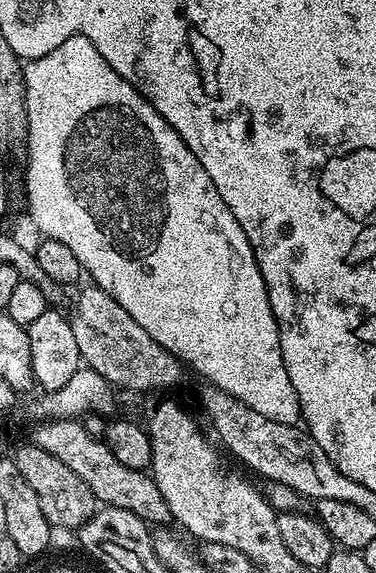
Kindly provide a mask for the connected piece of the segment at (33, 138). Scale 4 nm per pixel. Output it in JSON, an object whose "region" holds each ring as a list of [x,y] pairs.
{"region":[[[80,34],[62,41],[58,49],[50,49],[46,57],[31,60],[24,68],[24,88],[26,89],[26,113],[28,114],[28,172],[24,175],[24,187],[28,190],[28,211],[32,214],[32,223],[41,232],[41,236],[62,241],[78,257],[84,267],[87,278],[95,286],[101,287],[162,349],[166,349],[175,359],[180,360],[185,368],[193,367],[201,376],[201,380],[213,383],[218,389],[230,393],[238,401],[250,405],[254,413],[262,413],[262,417],[270,417],[270,421],[278,421],[282,425],[296,425],[301,422],[300,402],[298,393],[294,393],[294,385],[290,385],[290,373],[286,373],[286,365],[282,361],[282,345],[280,344],[280,330],[270,305],[270,297],[266,289],[266,281],[256,264],[250,241],[238,225],[234,213],[222,201],[222,193],[210,181],[210,173],[202,169],[202,161],[190,153],[186,141],[178,137],[178,133],[163,119],[149,103],[147,103],[135,89],[129,85],[94,49],[94,45]]]}

